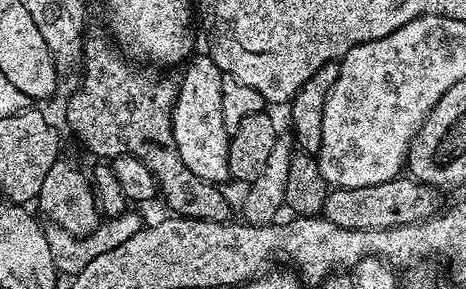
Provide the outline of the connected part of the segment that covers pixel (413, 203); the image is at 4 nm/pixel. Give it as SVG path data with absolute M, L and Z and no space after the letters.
M397 176L388 182L370 184L366 188L332 188L324 201L322 216L330 224L338 224L341 232L389 230L433 217L441 209L440 194L439 189L423 185L408 176Z

